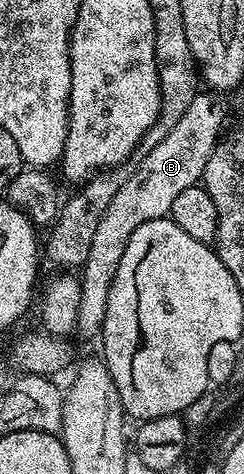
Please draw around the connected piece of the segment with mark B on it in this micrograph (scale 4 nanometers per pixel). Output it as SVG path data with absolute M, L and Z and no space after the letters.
M198 91L197 96L191 98L191 106L187 106L179 122L175 122L175 127L167 133L167 138L163 138L151 154L144 156L136 165L137 169L134 167L119 190L115 190L115 198L111 198L111 206L103 210L103 218L99 218L99 226L91 240L91 250L79 270L81 297L76 335L96 337L100 333L107 314L111 282L115 282L115 270L119 270L131 234L135 234L143 222L166 219L175 198L179 198L183 190L202 183L207 158L211 158L211 150L223 132L221 123L225 120L225 104L220 99L224 100L216 91Z

